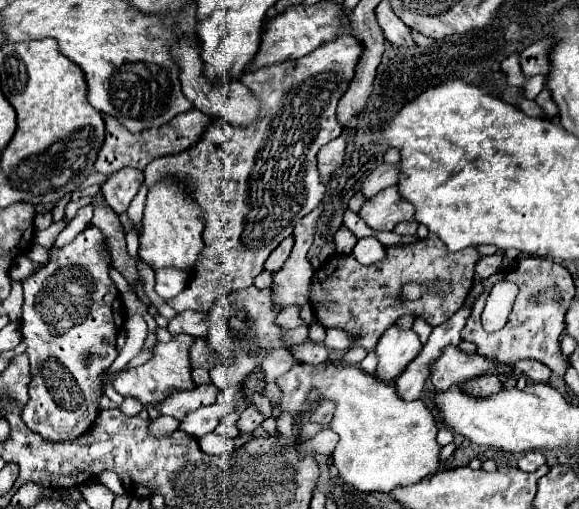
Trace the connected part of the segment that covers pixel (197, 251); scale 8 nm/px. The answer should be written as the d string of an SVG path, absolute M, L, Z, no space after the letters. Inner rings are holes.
M165 179L149 189L145 215L143 215L143 235L139 255L153 269L179 269L191 273L203 251L201 239L203 223L199 217L199 207L193 203L191 195L175 179Z

